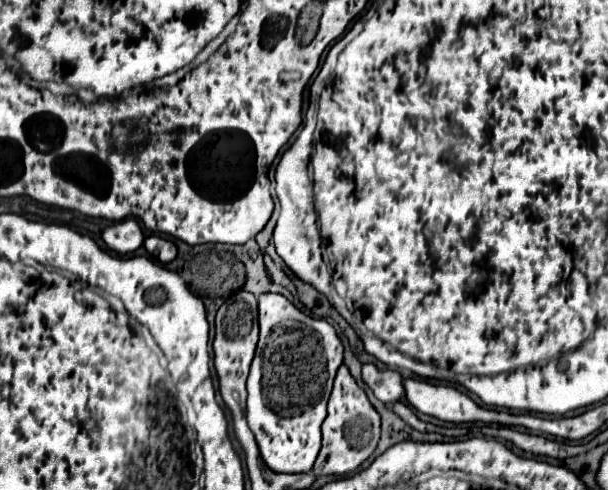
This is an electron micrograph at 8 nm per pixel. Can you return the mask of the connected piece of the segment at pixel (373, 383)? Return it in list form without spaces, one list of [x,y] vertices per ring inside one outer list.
[[[363,364],[361,370],[363,382],[373,390],[373,394],[385,402],[393,404],[403,398],[403,384],[401,384],[401,374],[397,370],[379,370],[375,364]]]

